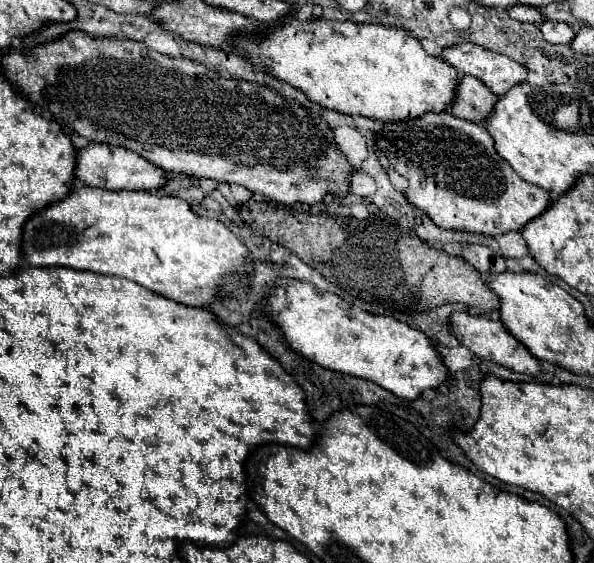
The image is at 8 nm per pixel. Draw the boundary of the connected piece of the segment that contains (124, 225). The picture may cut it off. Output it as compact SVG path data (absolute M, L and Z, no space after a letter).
M90 186L72 188L60 202L52 202L34 212L34 216L22 228L20 250L22 260L30 266L66 266L74 270L128 278L164 298L200 308L206 308L214 298L214 290L222 274L244 274L250 266L248 248L216 218L194 214L186 200L176 196L158 196L152 192L114 192Z

